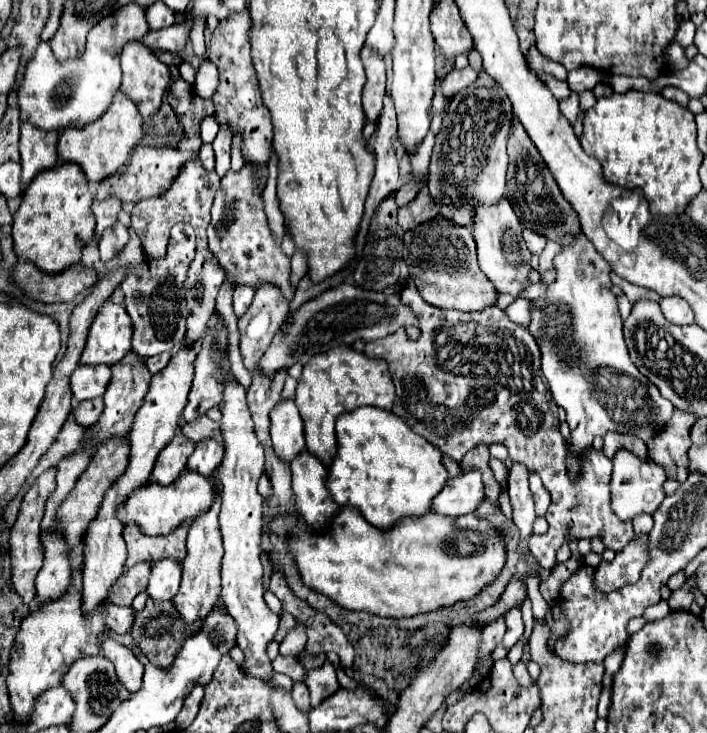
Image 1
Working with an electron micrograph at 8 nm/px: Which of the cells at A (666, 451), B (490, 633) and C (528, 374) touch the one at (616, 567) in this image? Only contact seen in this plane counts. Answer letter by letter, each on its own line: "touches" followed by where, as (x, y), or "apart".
A: apart
B: apart
C: touches (627, 544)

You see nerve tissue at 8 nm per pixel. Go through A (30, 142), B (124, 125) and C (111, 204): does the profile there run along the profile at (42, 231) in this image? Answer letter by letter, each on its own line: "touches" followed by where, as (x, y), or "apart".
A: touches (38, 173)
B: touches (81, 169)
C: touches (94, 217)

